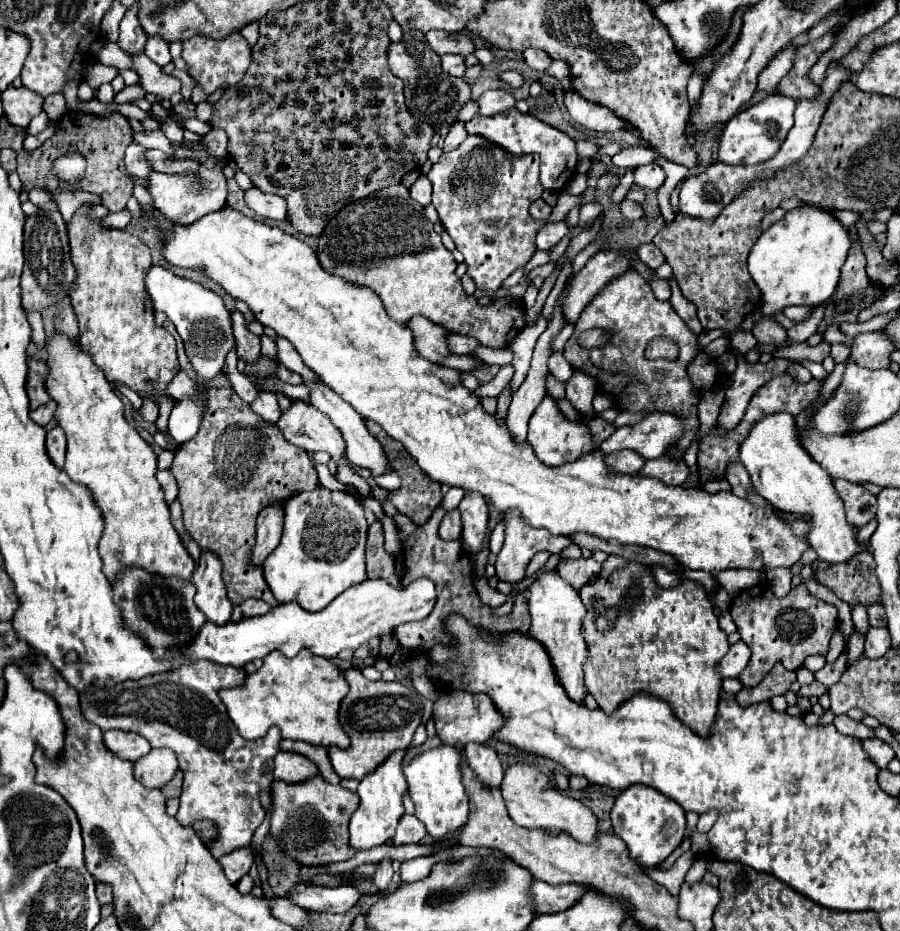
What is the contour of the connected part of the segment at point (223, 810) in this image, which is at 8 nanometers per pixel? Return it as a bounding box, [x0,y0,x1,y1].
[80,660,282,860]

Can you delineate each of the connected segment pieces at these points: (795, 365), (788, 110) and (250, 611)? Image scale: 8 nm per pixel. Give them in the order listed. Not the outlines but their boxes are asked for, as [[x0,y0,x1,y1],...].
[[786,362,812,384],[718,92,798,164],[242,598,270,616]]

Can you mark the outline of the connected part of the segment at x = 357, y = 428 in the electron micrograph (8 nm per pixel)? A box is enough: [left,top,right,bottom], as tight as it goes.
[306,380,388,476]

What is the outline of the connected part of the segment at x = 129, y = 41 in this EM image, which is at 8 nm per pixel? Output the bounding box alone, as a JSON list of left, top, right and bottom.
[118,4,148,56]

